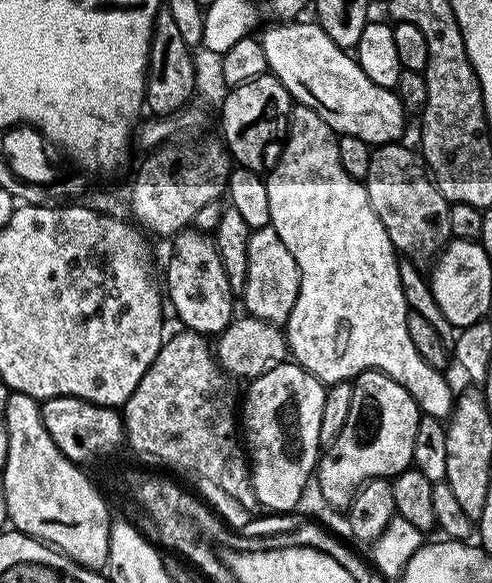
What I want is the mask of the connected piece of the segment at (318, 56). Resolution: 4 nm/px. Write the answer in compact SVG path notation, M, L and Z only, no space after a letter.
M304 20L272 23L264 34L259 34L258 40L266 55L268 72L280 80L282 87L286 87L293 102L318 111L318 115L326 119L326 123L336 134L357 137L373 147L399 142L403 138L400 136L404 133L404 120L406 120L400 96L386 87L378 87L378 83L374 83L374 79L368 78L366 71L362 71L362 67L349 50L338 48L334 39L330 39L330 35L326 35L326 31L322 31L320 25L311 20L308 20L309 22Z

